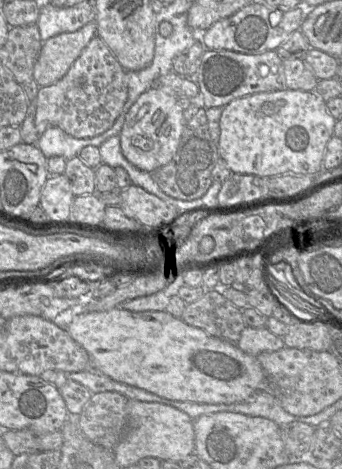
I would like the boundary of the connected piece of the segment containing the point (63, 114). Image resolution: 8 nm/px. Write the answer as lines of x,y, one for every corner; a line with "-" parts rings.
96,35
61,80
39,88
34,117
39,136
52,126
77,139
93,138
109,130
122,113
128,98
126,72
104,41

